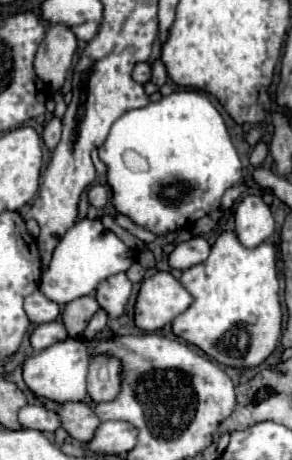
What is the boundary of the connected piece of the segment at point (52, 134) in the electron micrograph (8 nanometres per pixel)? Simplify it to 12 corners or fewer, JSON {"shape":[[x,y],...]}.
{"shape":[[53,117],[43,131],[43,141],[55,149],[61,141],[61,119]]}

